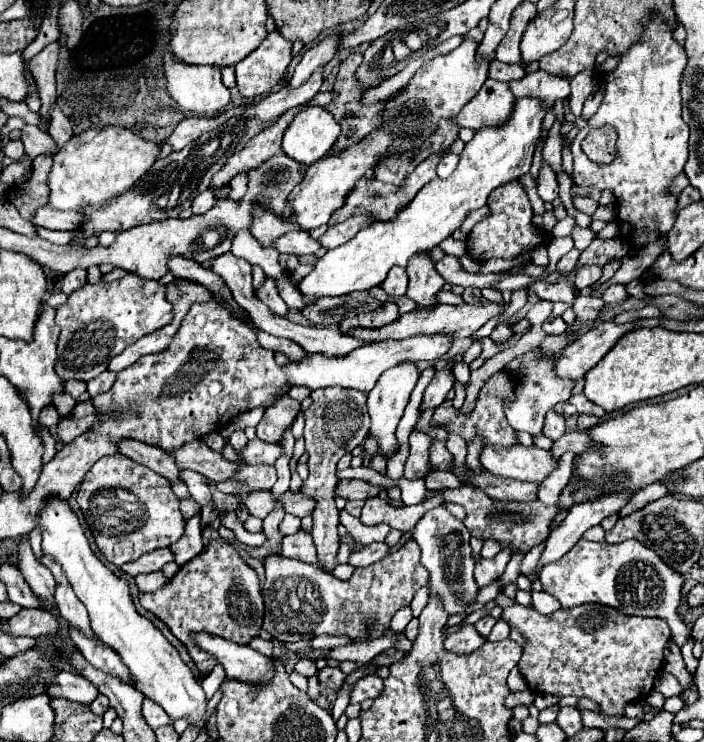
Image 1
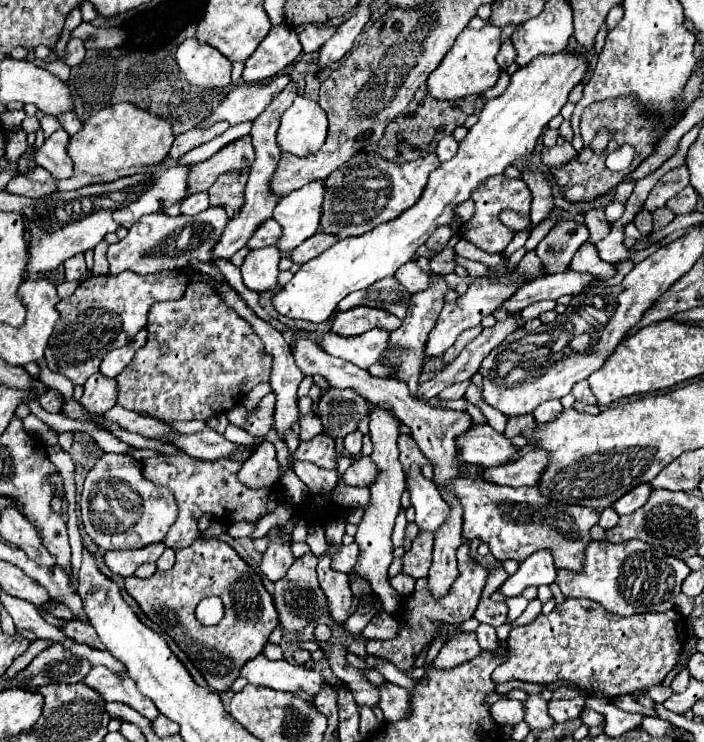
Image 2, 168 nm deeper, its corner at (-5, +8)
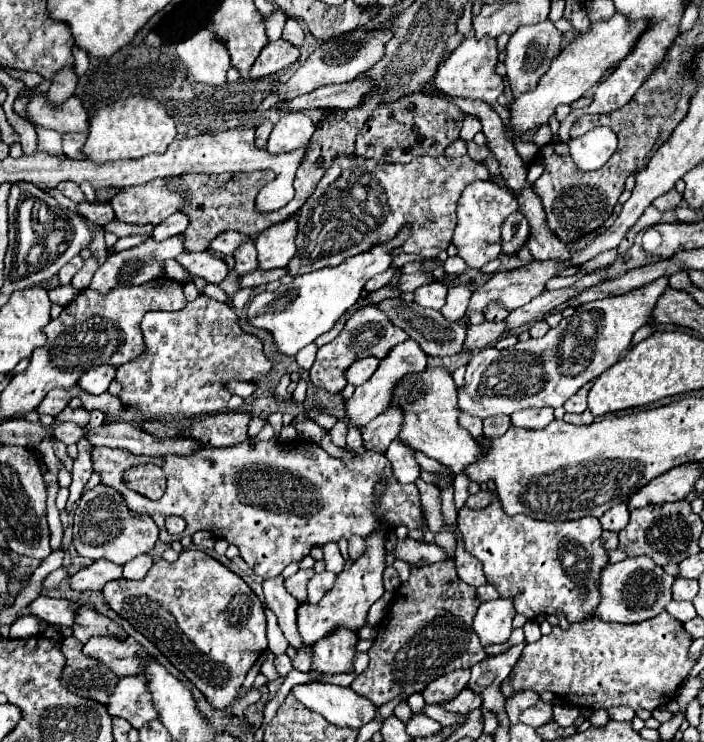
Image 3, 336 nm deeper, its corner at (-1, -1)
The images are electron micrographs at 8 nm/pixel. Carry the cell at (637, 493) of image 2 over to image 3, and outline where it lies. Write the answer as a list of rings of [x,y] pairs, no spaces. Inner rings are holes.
[[[623,502],[623,504],[617,504],[615,508],[607,510],[607,512],[601,516],[601,526],[603,526],[603,530],[619,532],[627,522],[629,522],[629,506],[627,506],[625,502]]]

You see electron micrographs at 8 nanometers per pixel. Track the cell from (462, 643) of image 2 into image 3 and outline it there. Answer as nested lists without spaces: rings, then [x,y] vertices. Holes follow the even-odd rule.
[[[459,668],[455,672],[443,674],[441,678],[427,684],[427,688],[423,690],[423,698],[427,704],[439,704],[451,700],[467,686],[469,678],[471,678],[471,668]]]

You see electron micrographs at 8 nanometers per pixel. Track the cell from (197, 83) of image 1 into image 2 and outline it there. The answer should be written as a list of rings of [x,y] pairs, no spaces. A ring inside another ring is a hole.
[[[195,37],[185,39],[179,49],[177,49],[177,63],[183,71],[183,75],[187,77],[187,81],[191,85],[199,85],[199,87],[227,87],[231,83],[231,61],[221,55],[215,47],[207,45],[207,43],[199,43]]]

